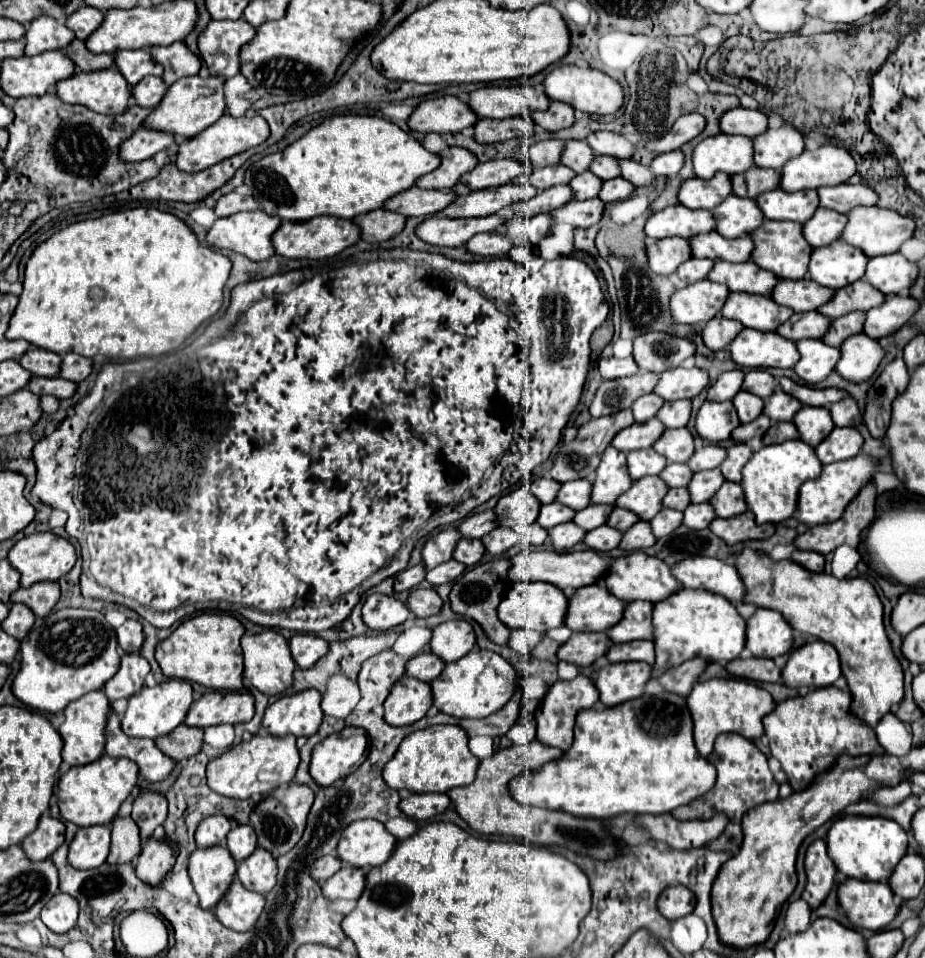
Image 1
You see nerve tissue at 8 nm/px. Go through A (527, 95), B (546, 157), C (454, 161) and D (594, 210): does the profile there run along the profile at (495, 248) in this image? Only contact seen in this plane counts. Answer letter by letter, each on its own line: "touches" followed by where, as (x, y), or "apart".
A: apart
B: apart
C: apart
D: apart

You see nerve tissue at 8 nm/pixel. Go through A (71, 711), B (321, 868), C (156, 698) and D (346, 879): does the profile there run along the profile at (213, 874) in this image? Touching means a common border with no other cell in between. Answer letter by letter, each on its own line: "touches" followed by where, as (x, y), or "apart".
A: apart
B: apart
C: apart
D: apart

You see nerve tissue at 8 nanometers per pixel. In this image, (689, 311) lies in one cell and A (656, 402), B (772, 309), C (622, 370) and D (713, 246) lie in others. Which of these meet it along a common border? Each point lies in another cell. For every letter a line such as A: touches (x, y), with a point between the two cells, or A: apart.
A: apart
B: touches (723, 302)
C: apart
D: apart

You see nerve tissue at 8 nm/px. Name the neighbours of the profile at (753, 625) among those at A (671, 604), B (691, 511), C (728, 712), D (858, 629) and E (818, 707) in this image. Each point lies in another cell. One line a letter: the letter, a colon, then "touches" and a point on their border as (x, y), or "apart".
A: touches (745, 633)
B: apart
C: apart
D: touches (780, 613)
E: apart

